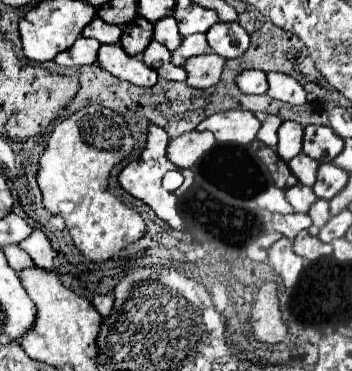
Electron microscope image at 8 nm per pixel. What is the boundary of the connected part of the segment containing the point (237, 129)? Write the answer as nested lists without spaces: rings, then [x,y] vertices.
[[[227,110],[227,112],[217,112],[209,118],[205,118],[197,130],[211,130],[217,138],[217,142],[227,144],[249,144],[255,140],[255,134],[259,130],[261,122],[255,118],[255,114],[247,110]]]

